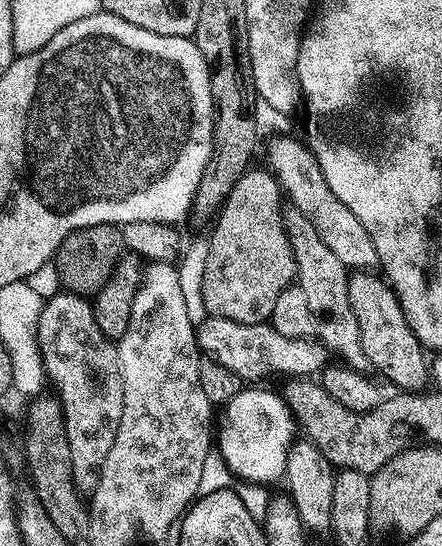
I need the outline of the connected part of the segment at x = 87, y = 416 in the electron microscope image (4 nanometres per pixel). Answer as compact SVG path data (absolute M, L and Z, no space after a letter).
M66 290L43 304L37 335L45 373L56 385L54 389L64 410L74 485L80 492L90 493L98 485L106 453L110 453L118 421L122 421L122 373L117 344L98 329L92 303L85 296Z

